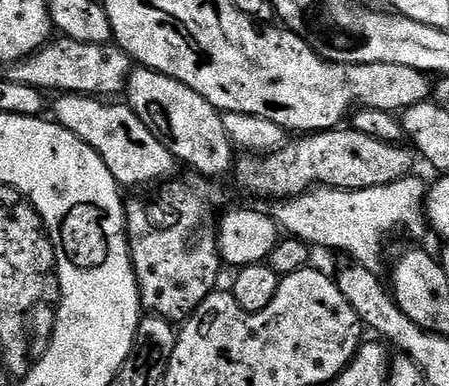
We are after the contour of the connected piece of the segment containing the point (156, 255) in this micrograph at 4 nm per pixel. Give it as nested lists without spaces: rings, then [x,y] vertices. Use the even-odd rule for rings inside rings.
[[[196,172],[186,175],[178,182],[170,181],[165,190],[169,210],[177,214],[170,226],[157,227],[143,203],[125,202],[125,234],[129,237],[129,255],[137,287],[141,289],[142,307],[150,315],[174,324],[184,324],[197,311],[201,301],[218,289],[217,277],[223,271],[217,247],[217,206],[226,205],[225,194],[216,181]]]

